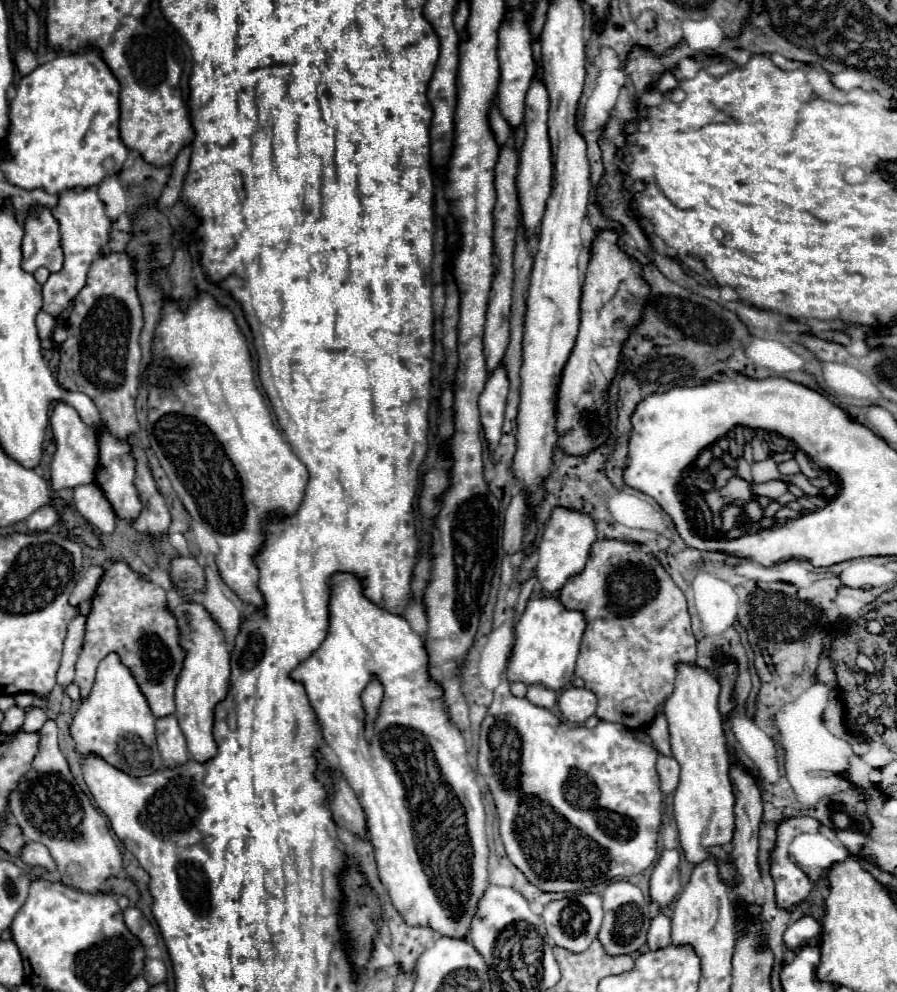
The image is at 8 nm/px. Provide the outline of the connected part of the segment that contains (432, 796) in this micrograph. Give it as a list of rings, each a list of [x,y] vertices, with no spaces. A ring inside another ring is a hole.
[[[335,574],[331,580],[333,586],[333,594],[331,594],[331,604],[329,604],[329,632],[325,642],[321,644],[321,648],[311,654],[311,658],[307,658],[301,666],[297,666],[291,674],[293,680],[303,682],[309,702],[319,718],[319,724],[323,728],[323,736],[325,742],[335,750],[335,754],[339,756],[341,762],[341,772],[347,778],[347,784],[355,790],[365,814],[367,814],[367,830],[369,830],[369,840],[375,848],[375,858],[377,858],[377,870],[379,870],[379,878],[383,882],[383,886],[387,888],[393,906],[401,912],[403,920],[411,926],[417,924],[425,924],[431,926],[433,930],[437,930],[443,936],[469,936],[469,924],[471,924],[471,916],[477,908],[479,896],[483,896],[485,888],[489,886],[487,880],[487,856],[489,856],[489,848],[487,848],[487,838],[485,838],[485,808],[481,802],[481,788],[477,782],[477,774],[473,772],[473,768],[469,766],[467,760],[467,750],[465,750],[465,740],[459,734],[459,730],[451,724],[445,708],[443,708],[443,692],[441,688],[427,676],[427,652],[423,650],[423,638],[419,634],[415,634],[409,628],[409,622],[397,614],[391,614],[387,610],[377,608],[375,604],[371,604],[359,586],[359,580],[351,574]],[[377,674],[377,678],[381,680],[383,688],[385,688],[385,696],[383,696],[383,704],[379,710],[379,718],[375,724],[375,736],[373,736],[373,744],[367,744],[365,734],[363,734],[363,708],[361,708],[361,690],[365,688],[365,684],[369,682],[369,676]]]

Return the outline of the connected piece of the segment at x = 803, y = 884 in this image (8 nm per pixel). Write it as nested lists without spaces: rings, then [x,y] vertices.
[[[779,824],[771,876],[775,880],[777,904],[781,908],[799,904],[809,894],[809,878],[803,870],[799,870],[799,866],[795,866],[793,860],[787,860],[787,840],[791,840],[791,828],[783,828],[783,824]]]

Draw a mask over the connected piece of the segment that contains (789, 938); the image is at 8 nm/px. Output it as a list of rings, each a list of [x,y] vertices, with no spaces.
[[[801,916],[797,922],[793,922],[785,934],[783,934],[783,940],[785,944],[791,948],[791,950],[797,950],[801,946],[805,946],[811,938],[819,936],[821,934],[821,926],[819,922],[813,918],[813,916]]]

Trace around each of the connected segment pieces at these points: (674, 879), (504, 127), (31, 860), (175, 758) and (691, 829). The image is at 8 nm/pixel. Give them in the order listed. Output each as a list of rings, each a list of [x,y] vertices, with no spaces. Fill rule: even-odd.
[[[663,850],[659,862],[653,868],[651,900],[655,900],[661,908],[665,908],[681,890],[679,860],[681,860],[681,854],[677,850]]]
[[[495,106],[491,108],[491,128],[493,128],[495,138],[497,138],[497,142],[499,142],[501,146],[505,146],[507,140],[513,138],[513,130],[511,130],[509,122],[503,118],[503,114],[501,114]]]
[[[35,842],[25,844],[25,848],[21,852],[21,860],[29,866],[39,866],[47,872],[57,872],[57,864],[51,858],[51,854],[47,852],[47,848],[43,848],[43,844],[35,844]]]
[[[173,714],[157,718],[157,746],[167,764],[183,764],[187,760],[187,740]]]
[[[679,662],[675,668],[675,690],[665,702],[665,714],[671,734],[671,754],[681,766],[681,778],[673,798],[673,810],[685,858],[693,864],[699,864],[711,856],[707,848],[731,842],[735,828],[735,796],[729,778],[729,756],[725,748],[723,722],[717,710],[717,676],[709,668],[701,668],[697,664]]]

